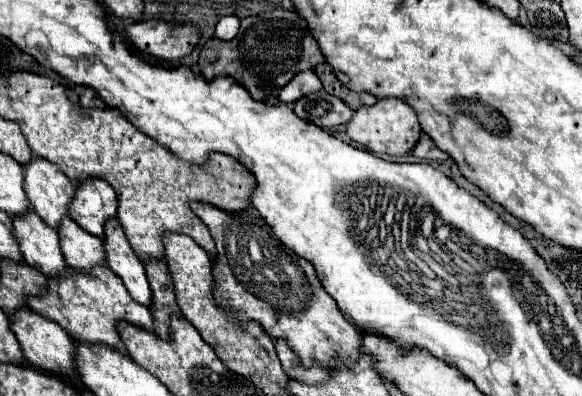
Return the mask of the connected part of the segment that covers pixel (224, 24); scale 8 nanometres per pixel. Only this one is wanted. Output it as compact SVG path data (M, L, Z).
M225 16L219 20L215 28L215 36L219 40L233 40L235 34L239 32L239 18L237 16Z

